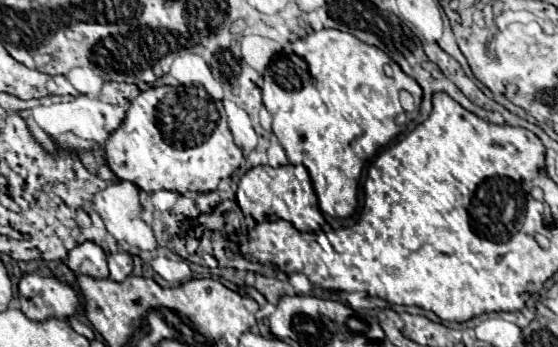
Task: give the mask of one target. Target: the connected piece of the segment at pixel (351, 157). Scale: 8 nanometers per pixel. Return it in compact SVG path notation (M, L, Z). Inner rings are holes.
M322 29L310 33L296 43L288 43L288 49L278 51L272 57L270 65L264 71L262 85L262 101L272 115L272 133L284 147L288 161L302 163L308 169L318 205L324 213L332 217L350 217L356 211L358 179L364 163L400 133L400 127L396 125L396 115L402 113L398 101L402 89L406 89L416 97L416 101L420 101L420 85L412 77L408 77L384 51L366 45L354 35L342 33L338 29ZM386 63L394 69L394 77L388 77L384 73L382 67Z

